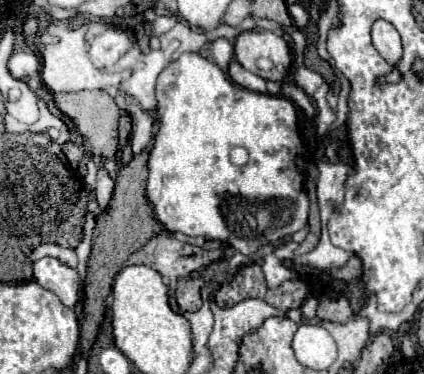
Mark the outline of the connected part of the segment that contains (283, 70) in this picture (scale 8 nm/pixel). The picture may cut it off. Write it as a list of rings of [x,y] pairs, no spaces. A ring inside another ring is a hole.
[[[243,32],[235,40],[235,60],[243,64],[249,72],[259,74],[265,80],[285,82],[291,68],[291,50],[289,44],[281,36],[275,36],[273,32]],[[241,44],[253,44],[253,46],[241,52]],[[261,58],[271,60],[273,68],[259,70],[257,62]]]

